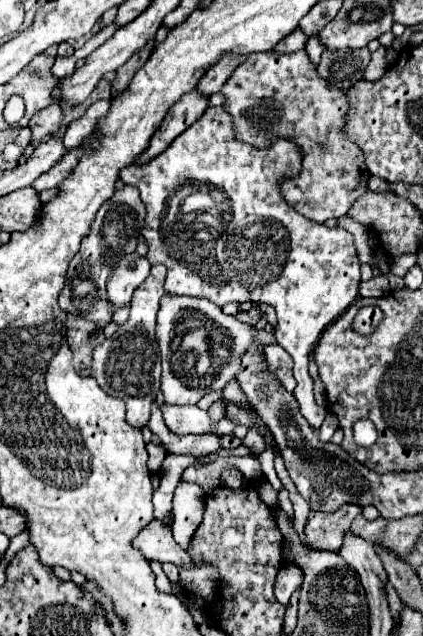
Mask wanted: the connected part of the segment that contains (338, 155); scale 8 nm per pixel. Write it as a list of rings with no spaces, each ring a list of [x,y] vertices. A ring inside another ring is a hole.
[[[304,49],[294,53],[278,53],[278,51],[252,53],[246,59],[246,63],[242,63],[232,73],[232,77],[222,87],[222,93],[226,97],[224,107],[234,117],[234,127],[240,141],[246,141],[256,147],[266,147],[274,137],[286,137],[304,149],[306,153],[304,173],[300,173],[300,177],[296,179],[282,183],[282,193],[288,205],[292,205],[298,213],[316,223],[324,223],[326,219],[332,217],[338,219],[346,215],[348,209],[354,205],[354,201],[368,191],[370,171],[364,163],[364,153],[356,143],[346,139],[346,129],[344,129],[350,111],[348,91],[328,87],[326,81],[318,75],[316,67],[310,63],[310,57]]]

